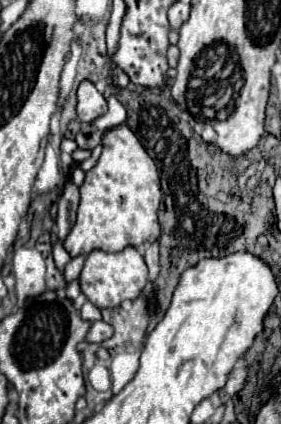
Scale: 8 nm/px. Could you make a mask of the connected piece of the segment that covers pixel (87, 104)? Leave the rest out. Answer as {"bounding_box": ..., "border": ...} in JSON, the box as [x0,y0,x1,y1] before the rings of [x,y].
{"bounding_box":[77,82,107,124],"border":[[[81,82],[77,90],[77,114],[79,120],[85,124],[91,124],[95,118],[103,116],[107,112],[107,100],[105,96],[95,88],[91,82]]]}

